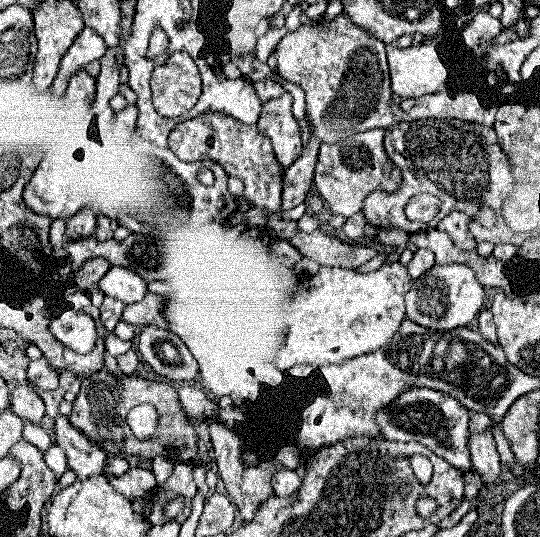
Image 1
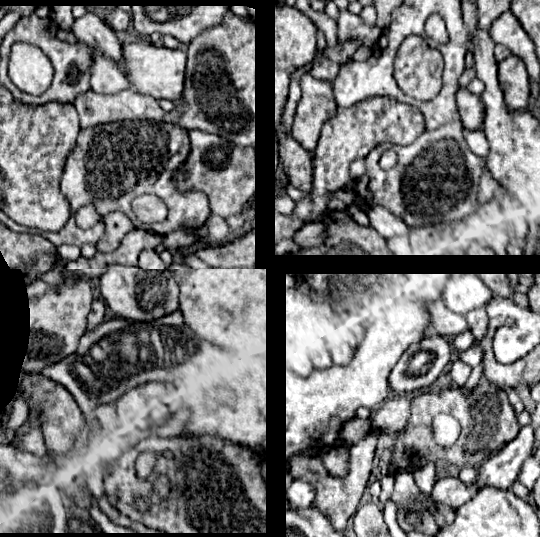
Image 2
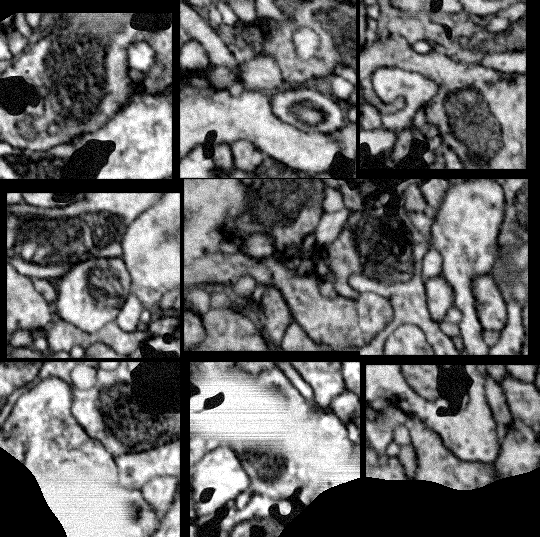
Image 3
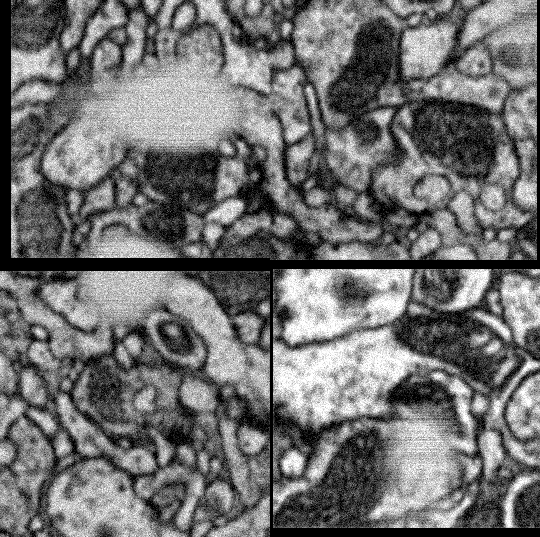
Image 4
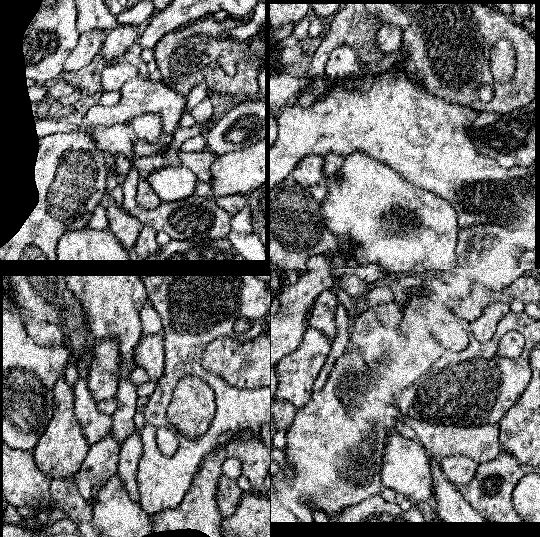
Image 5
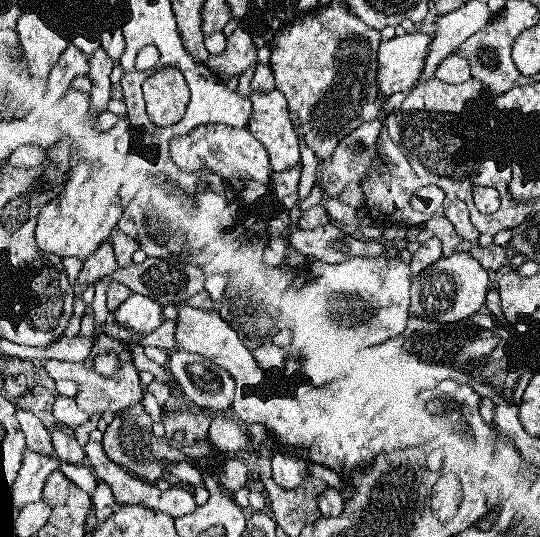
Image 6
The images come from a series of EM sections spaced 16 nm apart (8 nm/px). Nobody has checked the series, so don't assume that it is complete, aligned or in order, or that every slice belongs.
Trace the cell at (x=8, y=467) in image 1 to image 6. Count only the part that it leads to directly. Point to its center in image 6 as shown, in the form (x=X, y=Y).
(x=32, y=518)

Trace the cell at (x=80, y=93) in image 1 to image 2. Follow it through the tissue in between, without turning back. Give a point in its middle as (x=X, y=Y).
(x=512, y=76)

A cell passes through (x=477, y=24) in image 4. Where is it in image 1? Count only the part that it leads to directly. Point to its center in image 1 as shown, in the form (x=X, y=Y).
(x=483, y=29)

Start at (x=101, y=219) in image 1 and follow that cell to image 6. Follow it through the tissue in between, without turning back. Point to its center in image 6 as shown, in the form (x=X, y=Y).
(x=125, y=248)

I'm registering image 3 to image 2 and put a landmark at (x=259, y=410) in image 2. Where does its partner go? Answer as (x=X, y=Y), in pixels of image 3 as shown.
(x=153, y=132)

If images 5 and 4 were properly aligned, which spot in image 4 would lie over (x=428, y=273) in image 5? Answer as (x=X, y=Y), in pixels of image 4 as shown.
(x=385, y=228)

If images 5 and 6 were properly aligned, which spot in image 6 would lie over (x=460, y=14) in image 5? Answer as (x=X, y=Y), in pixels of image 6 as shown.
(x=396, y=536)

